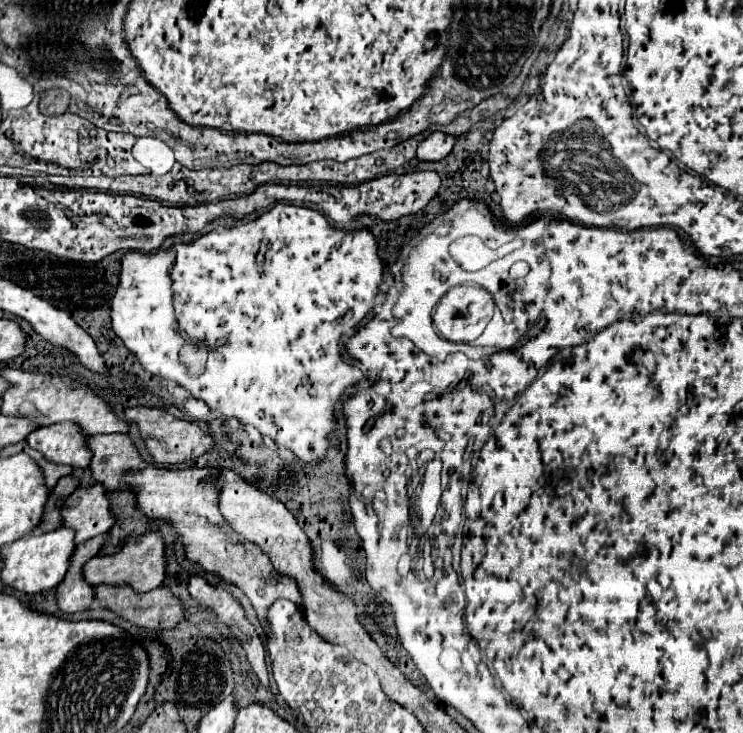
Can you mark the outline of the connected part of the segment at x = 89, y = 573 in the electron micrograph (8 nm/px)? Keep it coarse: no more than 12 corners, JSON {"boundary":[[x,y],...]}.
{"boundary":[[158,533],[130,539],[84,565],[90,585],[128,585],[136,593],[164,579]]}

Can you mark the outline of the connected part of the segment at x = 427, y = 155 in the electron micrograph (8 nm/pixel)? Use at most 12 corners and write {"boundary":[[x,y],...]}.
{"boundary":[[432,131],[420,141],[420,161],[440,161],[452,151],[454,135]]}

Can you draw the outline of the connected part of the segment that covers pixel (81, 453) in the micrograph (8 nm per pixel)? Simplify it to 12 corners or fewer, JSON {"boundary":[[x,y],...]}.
{"boundary":[[74,423],[38,427],[26,443],[58,465],[86,469]]}

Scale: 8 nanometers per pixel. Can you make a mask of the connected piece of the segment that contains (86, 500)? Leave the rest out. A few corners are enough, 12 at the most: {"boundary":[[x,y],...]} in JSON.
{"boundary":[[96,483],[64,501],[62,527],[84,543],[114,517]]}

